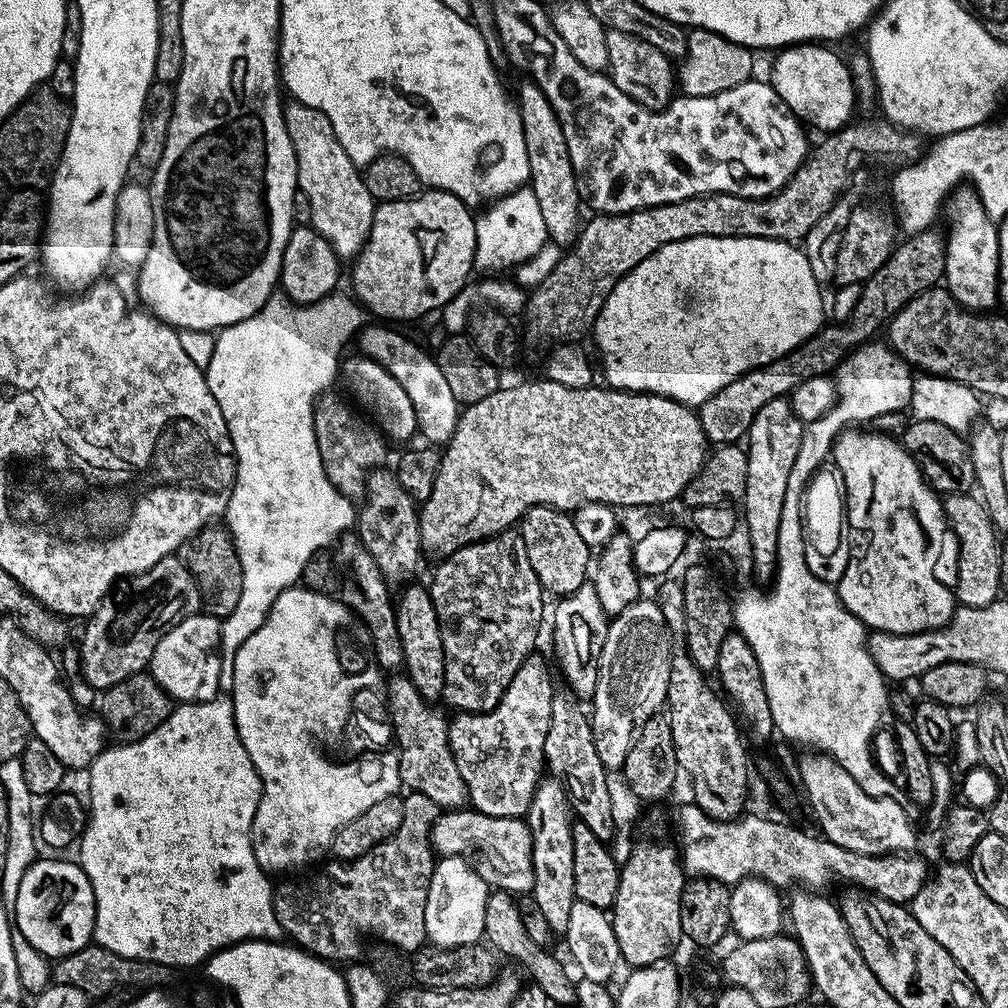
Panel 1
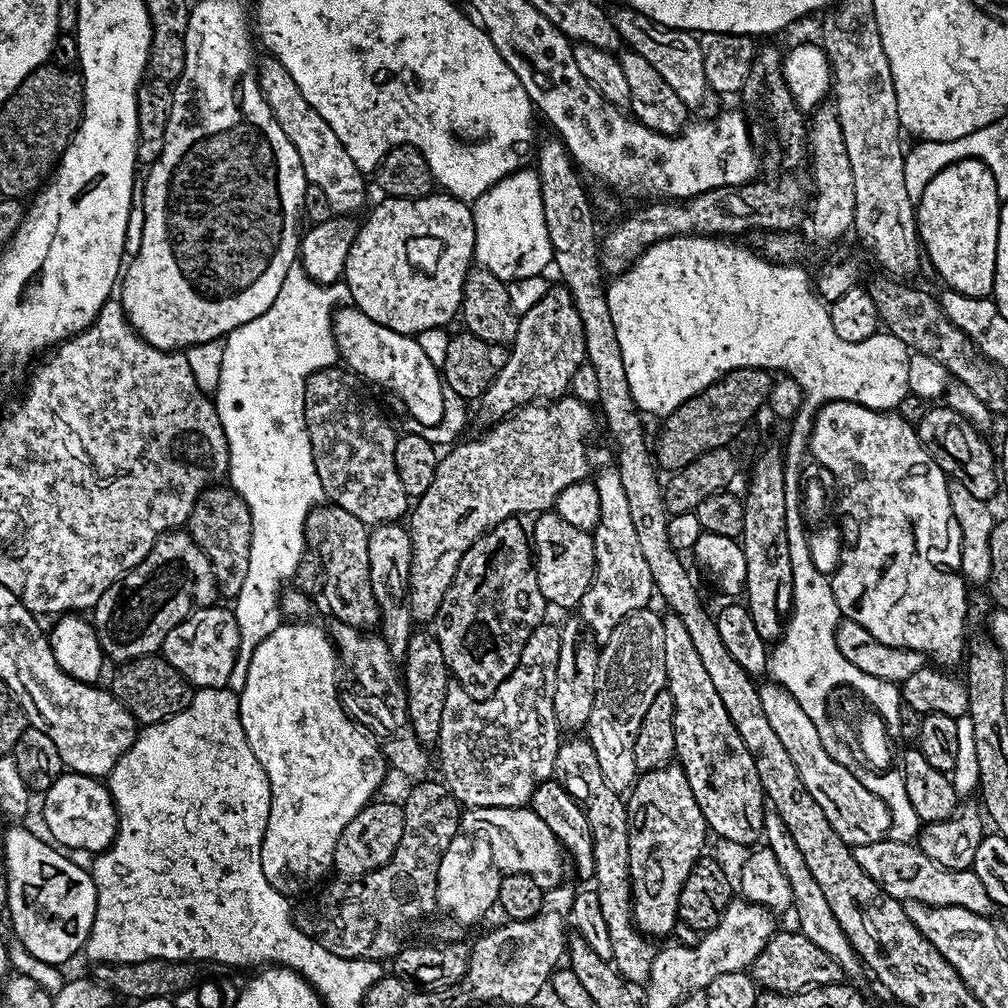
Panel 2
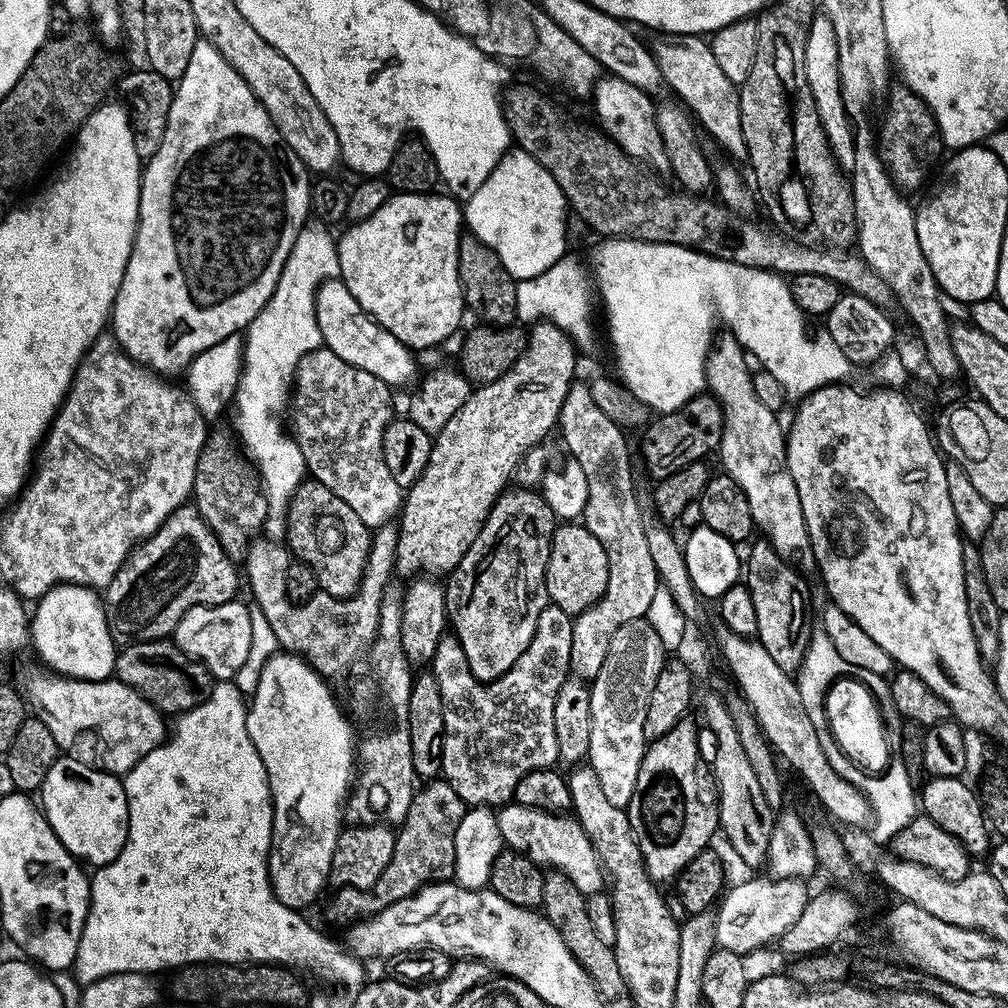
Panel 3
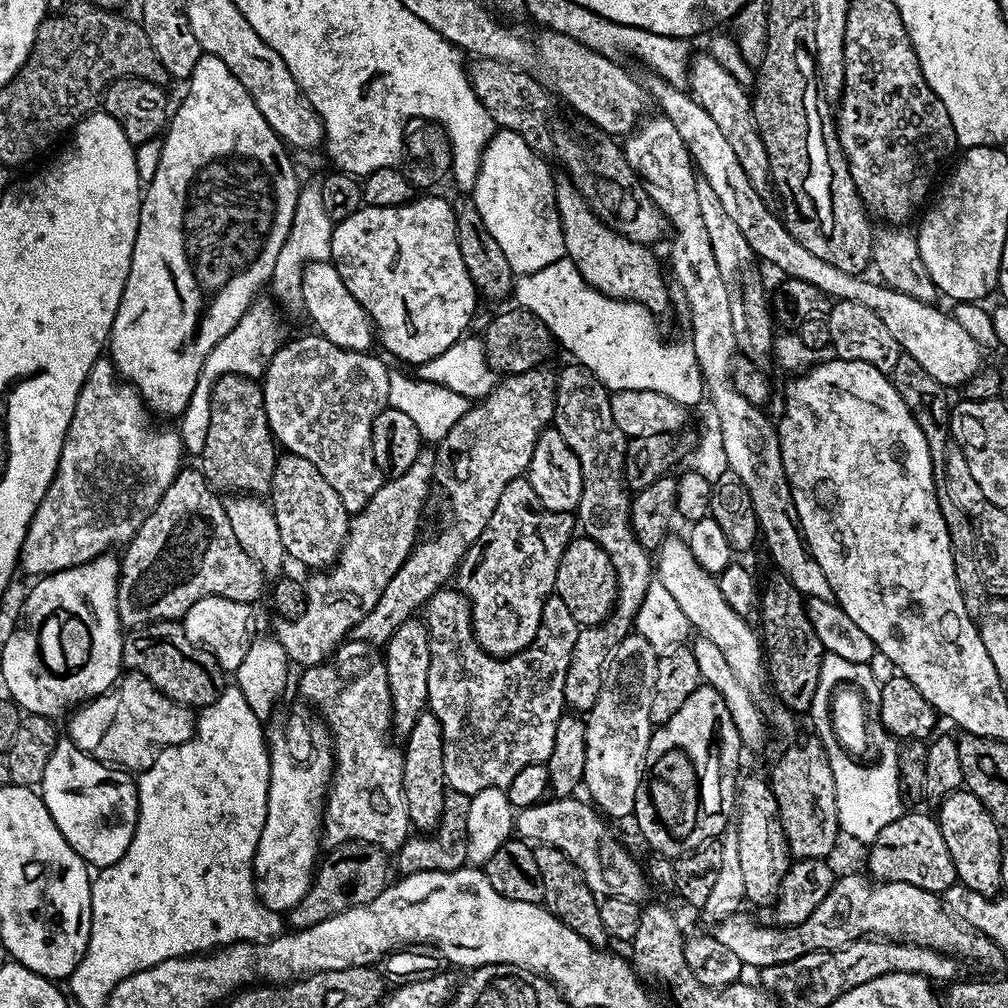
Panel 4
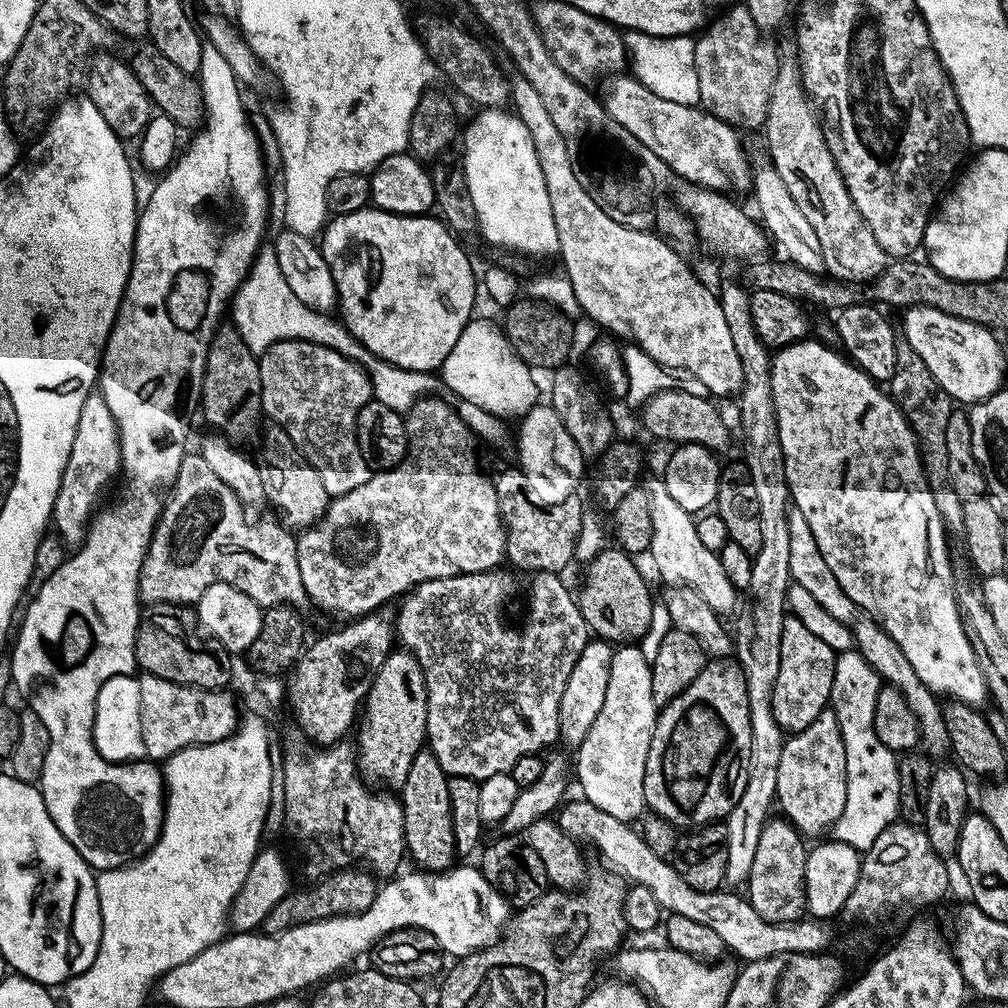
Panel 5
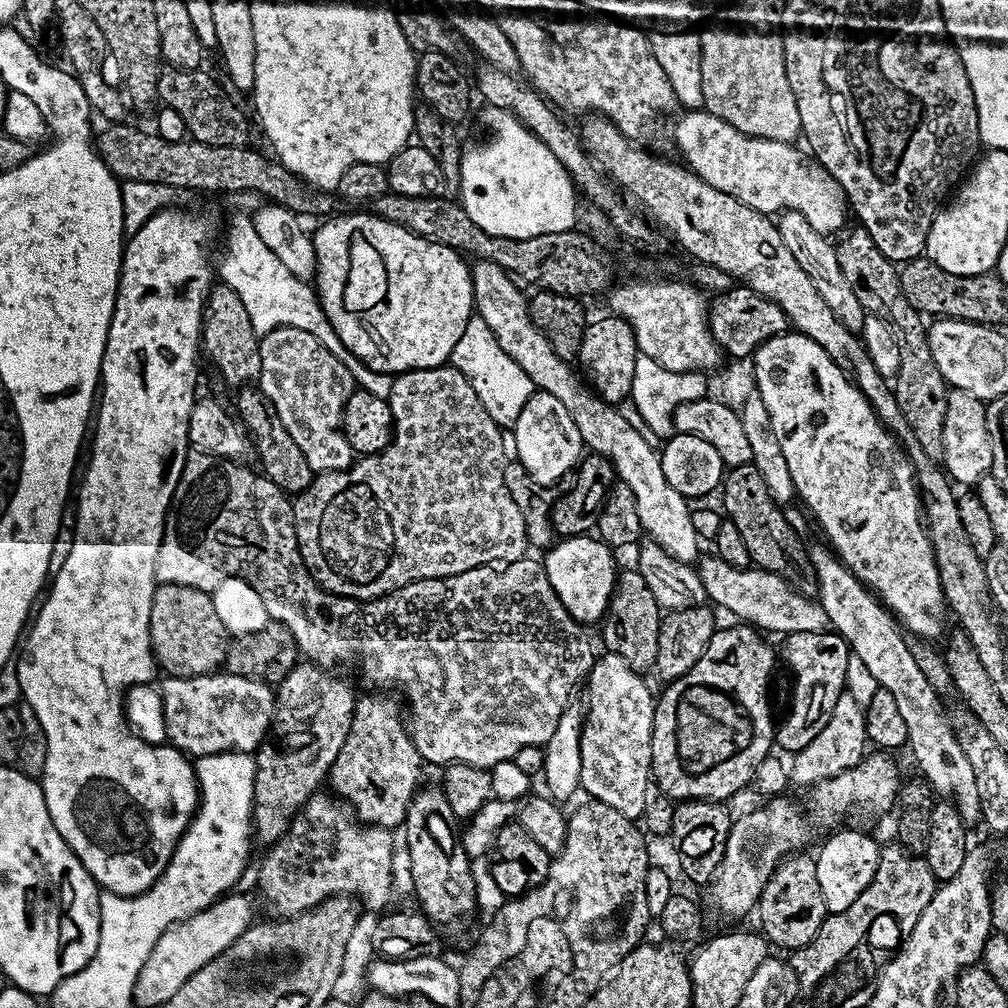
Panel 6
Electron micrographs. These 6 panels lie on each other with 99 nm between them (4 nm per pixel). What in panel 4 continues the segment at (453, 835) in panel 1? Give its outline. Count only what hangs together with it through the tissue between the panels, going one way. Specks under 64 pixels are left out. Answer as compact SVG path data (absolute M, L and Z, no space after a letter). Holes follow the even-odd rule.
M548 798L519 809L514 816L515 835L537 845L549 844L562 850L562 854L576 863L597 897L625 896L628 900L647 901L650 884L641 865L636 865L622 849L616 848L611 830L604 825L605 817L591 803L583 804L576 799Z

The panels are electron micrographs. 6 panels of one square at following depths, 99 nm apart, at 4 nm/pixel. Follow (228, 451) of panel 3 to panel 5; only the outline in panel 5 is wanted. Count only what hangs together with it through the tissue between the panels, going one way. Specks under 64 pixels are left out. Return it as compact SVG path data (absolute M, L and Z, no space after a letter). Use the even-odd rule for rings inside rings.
M228 322L221 323L208 348L199 411L202 416L204 412L209 429L223 434L232 442L240 442L238 440L248 440L252 435L257 435L263 410L262 374L257 353L248 349L246 342L242 342L236 327Z

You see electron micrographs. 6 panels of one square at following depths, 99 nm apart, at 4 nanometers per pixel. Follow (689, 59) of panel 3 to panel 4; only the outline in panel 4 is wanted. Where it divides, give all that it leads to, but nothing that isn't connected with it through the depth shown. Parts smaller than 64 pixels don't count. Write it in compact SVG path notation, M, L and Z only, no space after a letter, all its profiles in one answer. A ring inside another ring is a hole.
M704 54L704 56L693 55L691 57L687 87L693 99L714 118L715 124L722 130L723 137L730 142L739 165L750 178L754 189L763 194L767 193L770 188L768 155L756 129L756 119L752 113L752 98L746 91L745 85L739 84L712 55Z

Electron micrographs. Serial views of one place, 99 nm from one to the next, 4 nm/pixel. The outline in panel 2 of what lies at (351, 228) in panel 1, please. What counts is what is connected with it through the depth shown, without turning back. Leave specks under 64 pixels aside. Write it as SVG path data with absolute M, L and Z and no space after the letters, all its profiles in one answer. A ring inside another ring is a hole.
M265 55L264 61L256 64L256 81L264 95L264 101L270 106L274 118L278 118L278 126L282 126L282 134L290 138L294 150L298 150L298 158L302 158L302 170L309 184L318 186L322 194L326 194L326 202L330 202L333 213L356 214L364 204L365 173L354 166L354 158L346 154L346 146L338 142L338 134L330 130L326 118L302 98L302 90L298 90L298 82L290 78L286 66L282 66L275 56Z

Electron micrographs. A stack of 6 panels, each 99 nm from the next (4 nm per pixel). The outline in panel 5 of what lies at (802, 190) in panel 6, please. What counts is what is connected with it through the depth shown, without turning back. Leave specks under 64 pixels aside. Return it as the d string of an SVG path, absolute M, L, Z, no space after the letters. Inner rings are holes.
M616 74L611 80L612 85L602 92L602 103L610 118L614 118L618 126L626 126L642 146L654 150L654 154L658 154L658 158L662 158L662 162L666 162L679 179L716 190L721 187L721 172L738 187L749 187L748 160L729 121L713 116L700 106L658 98L658 94L646 90L646 86L631 74Z

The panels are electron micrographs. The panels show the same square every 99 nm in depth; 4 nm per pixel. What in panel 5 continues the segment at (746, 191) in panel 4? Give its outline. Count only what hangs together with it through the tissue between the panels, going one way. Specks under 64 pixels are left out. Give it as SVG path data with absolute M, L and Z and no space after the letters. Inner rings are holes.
M911 306L901 316L903 339L917 351L934 380L955 403L971 406L992 397L1003 387L1006 356L997 340L999 337L987 326L964 321L928 306Z

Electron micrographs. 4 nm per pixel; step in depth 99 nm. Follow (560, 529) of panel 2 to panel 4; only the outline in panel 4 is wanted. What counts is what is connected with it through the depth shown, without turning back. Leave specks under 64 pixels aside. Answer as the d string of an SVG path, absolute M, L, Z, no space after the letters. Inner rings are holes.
M574 538L566 546L562 554L562 562L558 564L555 595L566 602L570 614L574 614L574 622L581 626L600 624L608 618L616 606L616 574L606 550L587 538Z

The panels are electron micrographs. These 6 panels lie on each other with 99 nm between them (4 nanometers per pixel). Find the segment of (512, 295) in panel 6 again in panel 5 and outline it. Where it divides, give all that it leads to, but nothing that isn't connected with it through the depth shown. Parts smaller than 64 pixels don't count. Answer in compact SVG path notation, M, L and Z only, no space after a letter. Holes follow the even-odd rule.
M656 478L646 484L650 498L650 522L652 523L652 547L650 557L656 563L660 576L668 586L689 588L698 593L702 602L710 606L717 614L732 612L736 608L738 590L726 578L722 570L719 555L702 546L696 531L696 520L693 513L682 510L666 490L663 479Z

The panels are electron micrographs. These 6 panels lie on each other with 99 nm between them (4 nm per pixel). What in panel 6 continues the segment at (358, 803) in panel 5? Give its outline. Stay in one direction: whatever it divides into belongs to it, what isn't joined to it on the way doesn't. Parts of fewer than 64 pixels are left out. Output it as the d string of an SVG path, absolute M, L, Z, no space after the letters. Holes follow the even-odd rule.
M324 790L315 792L297 810L286 834L265 851L268 853L260 864L260 892L280 918L302 914L331 896L358 898L367 911L383 913L392 896L392 836L387 828L357 822L355 812L335 795Z

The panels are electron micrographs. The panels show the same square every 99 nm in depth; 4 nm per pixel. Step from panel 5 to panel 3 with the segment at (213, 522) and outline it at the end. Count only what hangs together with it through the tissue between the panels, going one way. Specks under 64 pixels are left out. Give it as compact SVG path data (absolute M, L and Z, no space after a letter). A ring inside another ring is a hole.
M181 506L176 508L158 526L153 536L141 540L128 559L124 561L108 587L103 589L102 603L108 629L112 631L112 643L117 646L127 646L146 642L147 640L163 640L171 637L176 631L178 622L186 610L203 604L221 604L227 600L237 599L242 586L242 576L231 556L225 554L218 538L206 526L195 506Z

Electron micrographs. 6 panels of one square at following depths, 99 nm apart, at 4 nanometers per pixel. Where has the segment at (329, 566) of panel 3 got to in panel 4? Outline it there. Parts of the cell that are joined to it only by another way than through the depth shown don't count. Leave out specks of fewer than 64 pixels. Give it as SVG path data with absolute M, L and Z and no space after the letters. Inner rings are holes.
M281 455L272 479L270 505L277 519L281 546L291 559L293 556L298 563L312 568L308 570L324 570L335 564L348 539L350 513L342 506L334 486L318 474L314 462L306 462L301 456Z

